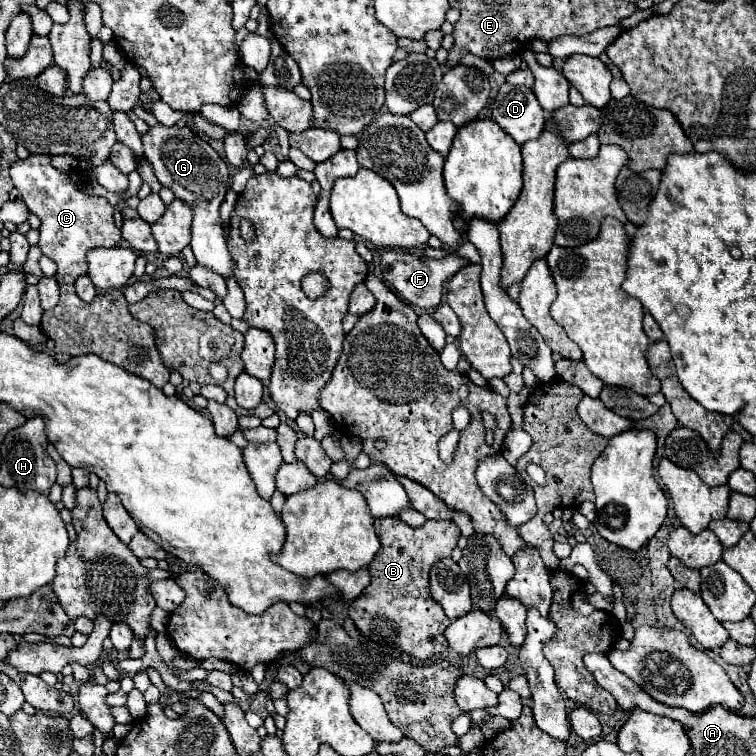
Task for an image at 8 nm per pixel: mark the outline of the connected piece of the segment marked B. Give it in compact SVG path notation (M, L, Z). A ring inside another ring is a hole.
M375 519L375 531L381 541L381 549L375 559L369 563L371 583L365 591L349 605L349 617L353 619L357 631L375 643L395 645L397 651L407 653L419 661L427 661L435 655L447 651L445 629L451 623L443 613L441 605L433 601L429 593L429 569L435 561L443 557L451 557L451 551L457 545L457 525L453 521L425 521L421 527L409 527L401 519Z

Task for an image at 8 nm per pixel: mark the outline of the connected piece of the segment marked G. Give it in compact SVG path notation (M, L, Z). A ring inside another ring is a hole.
M155 125L141 139L145 147L145 159L151 163L157 181L163 187L171 189L177 199L181 199L193 209L191 249L197 257L197 263L213 269L223 277L233 275L233 259L227 251L223 223L219 217L219 205L231 187L231 177L225 161L207 141L203 141L189 127Z

